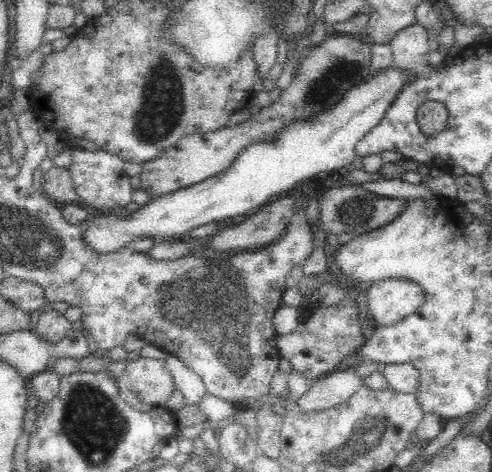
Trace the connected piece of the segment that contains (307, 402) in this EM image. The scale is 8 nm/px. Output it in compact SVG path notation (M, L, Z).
M344 370L344 372L332 372L330 376L326 375L316 378L308 386L308 390L297 400L300 412L320 411L326 408L346 402L350 397L357 393L357 390L365 384L365 377L356 374L356 370Z

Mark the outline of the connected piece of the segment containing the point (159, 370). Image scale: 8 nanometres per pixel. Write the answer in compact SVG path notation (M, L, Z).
M148 357L128 362L118 380L124 393L132 396L135 403L143 408L164 407L175 389L173 376L165 360Z

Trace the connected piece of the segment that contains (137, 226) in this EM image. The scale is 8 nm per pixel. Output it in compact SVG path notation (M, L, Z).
M392 66L385 73L372 75L360 86L348 89L333 107L318 113L313 119L291 122L273 141L247 146L220 174L180 190L151 197L144 206L131 206L123 211L92 212L89 220L81 224L84 245L94 253L108 254L131 248L131 243L139 238L158 242L181 240L197 226L246 214L256 206L289 193L320 172L353 168L358 157L355 153L357 142L380 122L396 94L416 74Z

